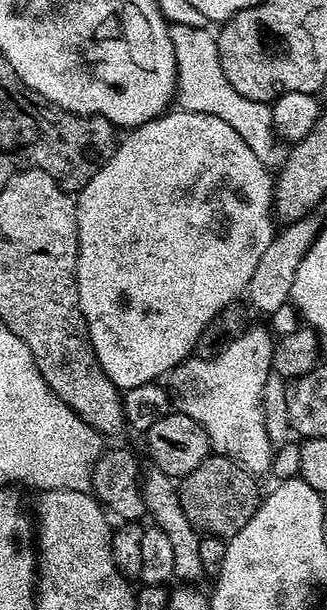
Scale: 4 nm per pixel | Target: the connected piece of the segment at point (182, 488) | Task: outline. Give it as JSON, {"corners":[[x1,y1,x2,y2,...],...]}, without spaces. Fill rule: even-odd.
{"corners":[[209,455,203,459,201,466,197,466,197,470,182,477,178,485,181,510,185,510,185,518,189,518,200,533,230,538,237,535,241,526,245,526,259,508,261,491,255,484,258,484,256,477,229,458]]}

